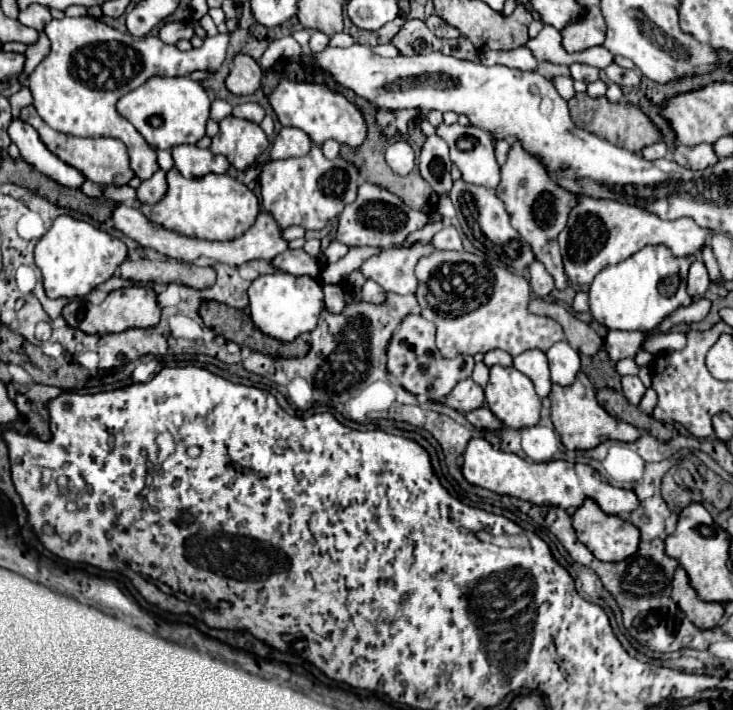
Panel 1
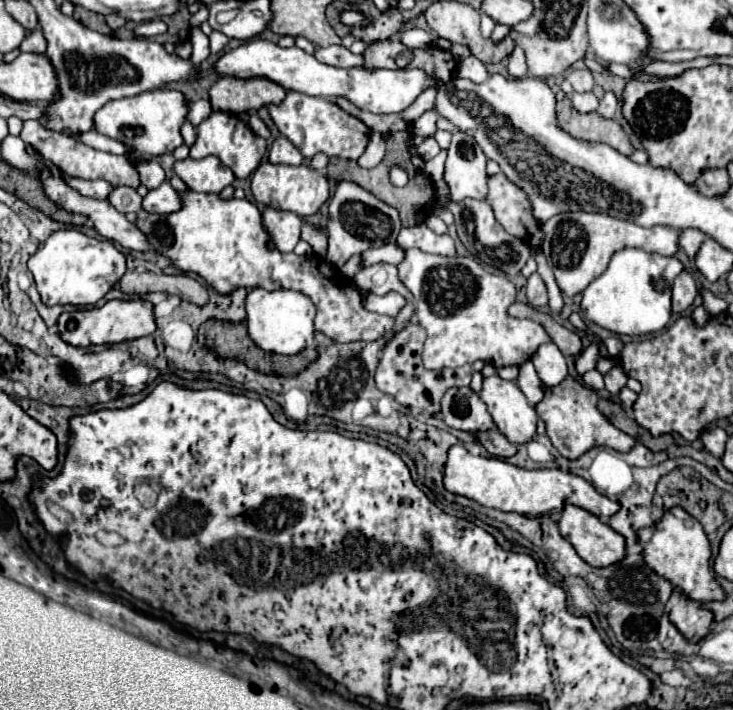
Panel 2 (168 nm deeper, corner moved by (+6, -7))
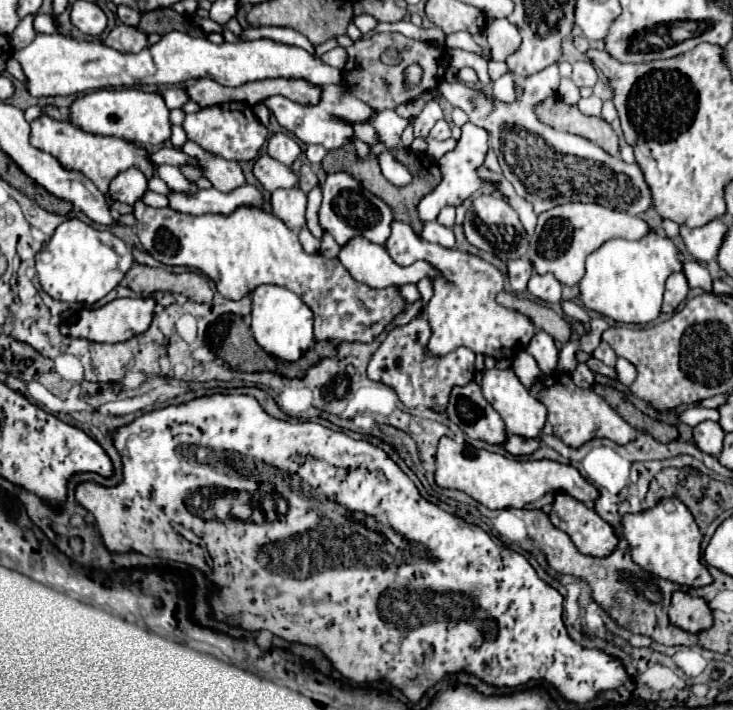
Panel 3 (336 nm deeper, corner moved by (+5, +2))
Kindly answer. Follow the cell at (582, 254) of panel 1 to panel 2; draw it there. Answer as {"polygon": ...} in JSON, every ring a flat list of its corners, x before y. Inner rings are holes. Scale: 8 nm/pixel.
{"polygon":[[585,211,559,213,549,221,545,221,543,229,545,229,545,241,541,245,541,251,555,273,559,289,567,297,581,293,593,279,605,273,613,253,625,247,639,247,639,249,645,249,647,253,673,257,679,249,679,235,681,235,677,229,671,229,671,227,645,229,635,225,633,221,623,221,609,215,585,213]]}

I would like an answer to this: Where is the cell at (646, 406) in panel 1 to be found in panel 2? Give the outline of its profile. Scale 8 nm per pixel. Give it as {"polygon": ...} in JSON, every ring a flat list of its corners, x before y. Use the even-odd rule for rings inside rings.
{"polygon":[[623,387,623,389,621,389,621,393,619,393,619,399,621,399,623,407,627,409,627,413,631,415,631,411,633,411,633,405,635,405,635,401,637,401,637,393,633,393,631,389]]}

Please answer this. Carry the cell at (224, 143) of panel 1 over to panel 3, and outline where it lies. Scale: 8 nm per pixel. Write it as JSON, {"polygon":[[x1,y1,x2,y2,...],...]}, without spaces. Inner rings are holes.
{"polygon":[[226,102,226,104,202,108,194,114,186,114,182,128,186,130,188,140,194,140,202,150,236,162,254,160,258,156,258,150,268,138,266,126,258,120,252,106,244,102]]}

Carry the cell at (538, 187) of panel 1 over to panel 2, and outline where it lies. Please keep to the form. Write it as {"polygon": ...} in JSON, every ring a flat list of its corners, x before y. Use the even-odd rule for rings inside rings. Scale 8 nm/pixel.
{"polygon":[[505,173,489,177,487,203,493,207,497,221,507,233,525,241,529,247,541,247,543,229,531,213,531,201,523,189,505,177]]}

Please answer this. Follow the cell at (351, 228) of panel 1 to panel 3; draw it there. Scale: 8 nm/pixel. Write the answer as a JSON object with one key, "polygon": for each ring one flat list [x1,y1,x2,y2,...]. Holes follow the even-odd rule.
{"polygon":[[348,172,328,174,322,192,324,198,318,212,320,226,322,230,330,232,338,244,358,234,366,236,368,240,374,240,376,244,386,242,386,236,390,236,390,222,392,222,392,212,388,204,378,200,378,196,374,196,372,192,366,192,366,188,362,188,362,184,358,184,358,180,354,180]]}

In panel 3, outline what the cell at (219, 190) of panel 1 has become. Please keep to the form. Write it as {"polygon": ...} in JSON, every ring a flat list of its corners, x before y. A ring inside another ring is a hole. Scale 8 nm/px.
{"polygon":[[144,202,134,204,134,216,138,222,138,238,144,246,144,250,156,258,158,262,166,266,188,266,202,270,206,276,210,276,218,292,230,300,240,300,252,290,256,290,262,284,278,284,294,294,298,294,308,308,312,308,314,314,314,340,336,340,336,342,372,342,400,312,406,310,406,300,400,296,400,290,396,286,388,288,370,288,362,282,356,282,350,272,346,272,338,258,326,258,320,252,306,254,298,242,298,232,290,230,278,216,260,210,260,208,248,208,242,206,234,210,230,216,222,214,204,214,204,216,192,216,182,214,172,208,152,208]]}

